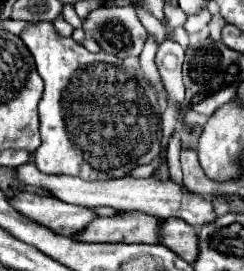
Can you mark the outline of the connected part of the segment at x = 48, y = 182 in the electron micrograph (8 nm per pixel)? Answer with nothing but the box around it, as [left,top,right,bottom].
[16,163,216,227]

